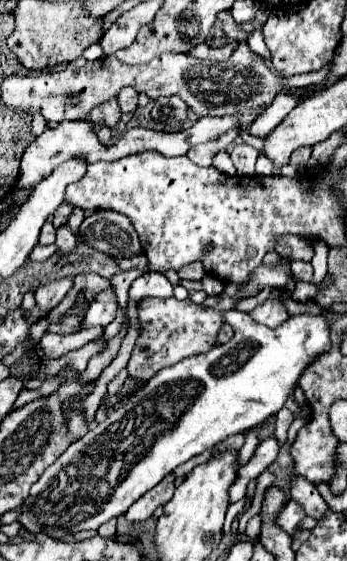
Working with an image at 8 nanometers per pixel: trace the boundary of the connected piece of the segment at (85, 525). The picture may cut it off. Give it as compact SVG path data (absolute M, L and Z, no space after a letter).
M228 311L224 315L224 321L229 323L233 329L235 329L235 335L231 341L223 343L223 345L215 345L211 347L207 353L201 353L201 355L191 355L191 357L185 357L183 361L175 363L173 367L165 367L161 369L155 377L151 377L135 395L131 395L127 401L123 401L123 405L119 405L117 409L113 409L107 419L103 423L93 423L87 431L87 435L83 435L81 439L77 439L75 443L71 443L65 453L59 455L59 459L45 469L45 473L39 477L37 483L33 483L33 489L29 489L29 495L25 497L25 503L19 507L19 523L23 529L27 529L29 533L45 533L53 539L63 539L63 537L69 537L69 535L75 535L83 529L99 529L103 523L107 523L109 519L113 517L119 517L123 515L139 497L143 497L149 489L153 489L167 473L171 473L175 467L179 467L181 463L189 461L191 457L207 451L207 449L213 449L217 443L221 443L223 439L235 435L235 433L243 433L243 431L249 431L257 425L261 425L267 417L275 415L279 409L283 409L285 401L287 401L287 395L291 393L293 385L299 383L299 377L301 373L305 371L305 367L317 357L321 355L323 351L327 351L331 347L329 343L329 323L325 317L321 315L295 315L295 317L289 317L281 327L277 329L269 329L261 323L255 323L247 313L241 313L241 311Z

